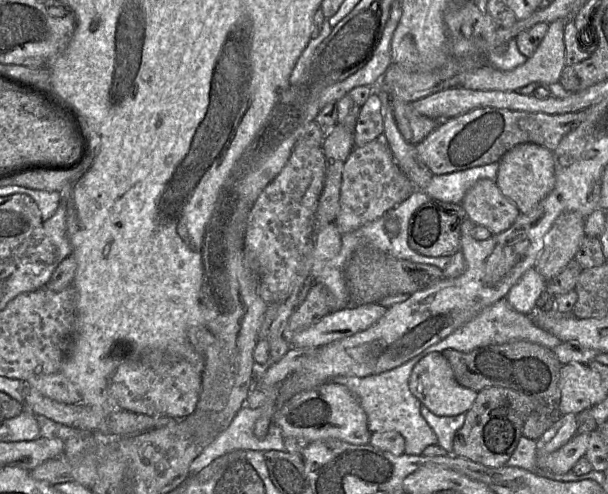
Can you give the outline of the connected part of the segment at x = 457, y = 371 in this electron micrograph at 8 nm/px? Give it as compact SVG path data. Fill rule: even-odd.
M515 340L480 346L469 352L445 349L441 353L448 360L460 385L475 392L487 387L504 387L523 395L526 414L522 436L537 441L561 417L558 382L562 364L550 348L527 340Z

